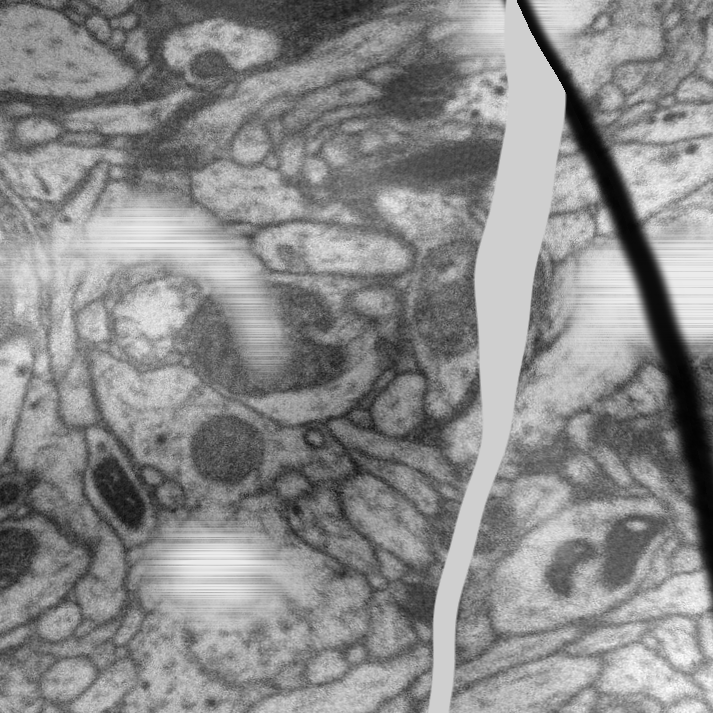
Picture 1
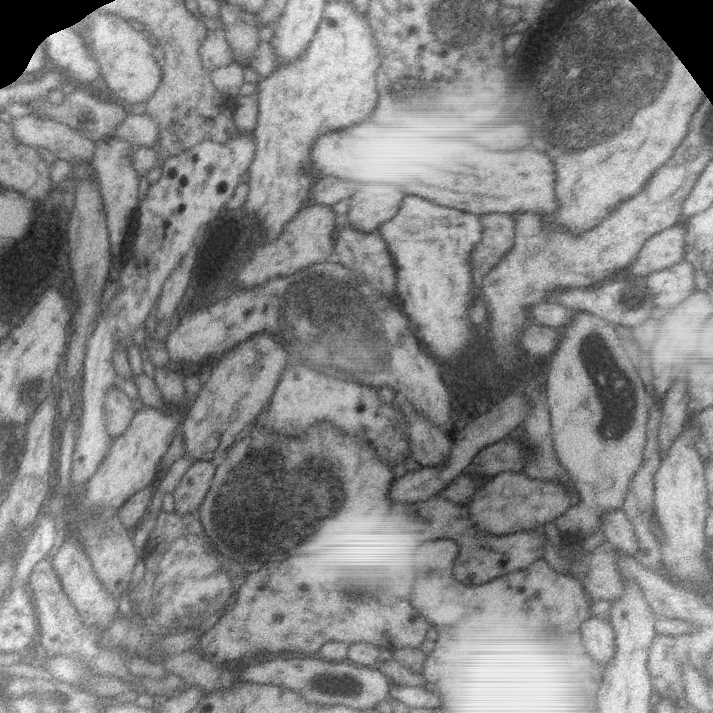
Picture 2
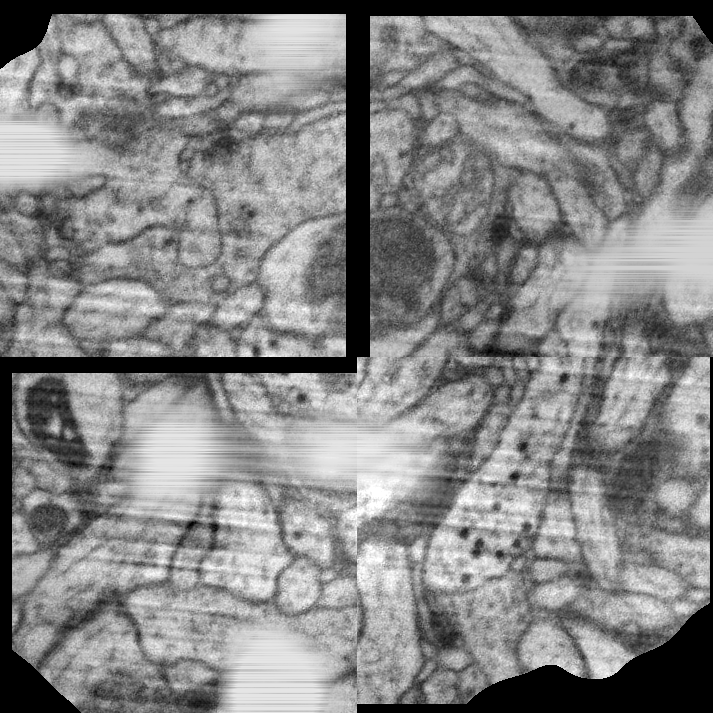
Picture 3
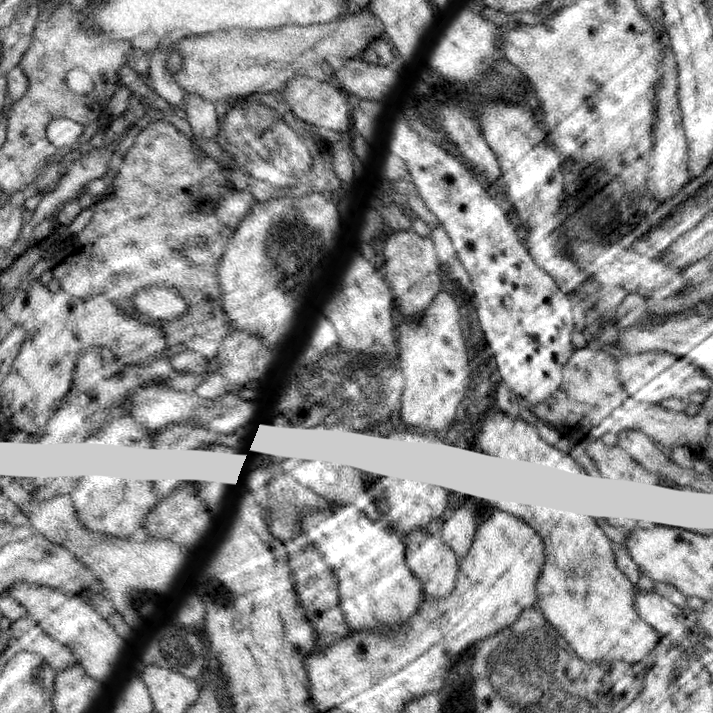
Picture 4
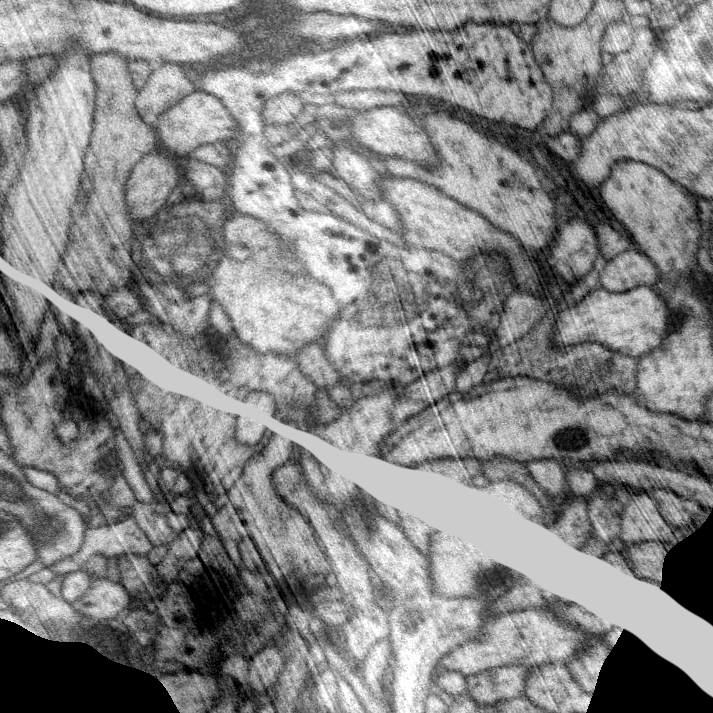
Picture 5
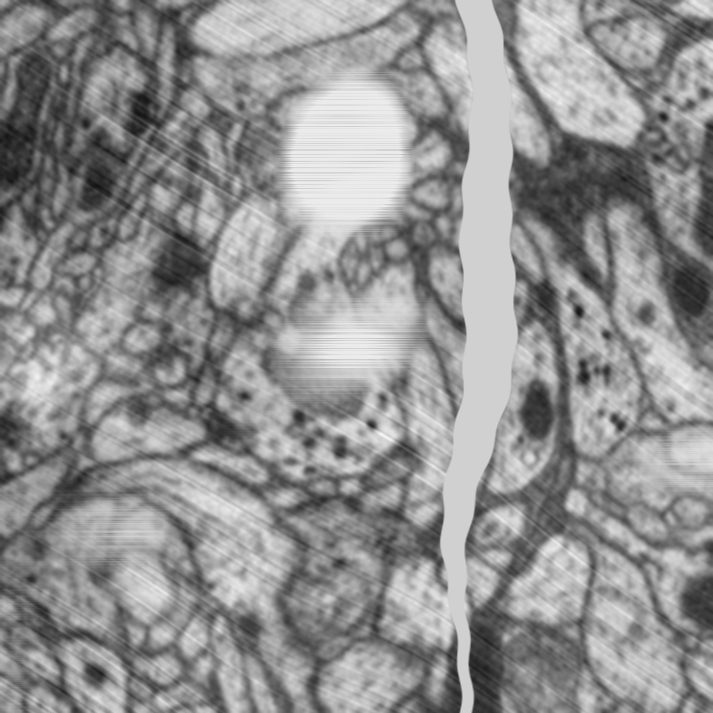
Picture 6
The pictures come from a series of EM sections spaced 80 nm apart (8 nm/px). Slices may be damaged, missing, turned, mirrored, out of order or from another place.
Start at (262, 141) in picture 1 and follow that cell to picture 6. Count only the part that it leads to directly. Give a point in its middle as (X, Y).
(434, 193)

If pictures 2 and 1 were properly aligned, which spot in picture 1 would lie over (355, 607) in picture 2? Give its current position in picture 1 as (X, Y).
(199, 460)

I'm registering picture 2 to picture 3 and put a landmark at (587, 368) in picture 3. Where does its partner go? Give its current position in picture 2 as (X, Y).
(82, 369)

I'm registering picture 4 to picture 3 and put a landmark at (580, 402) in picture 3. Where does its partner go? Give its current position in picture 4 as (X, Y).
(492, 188)

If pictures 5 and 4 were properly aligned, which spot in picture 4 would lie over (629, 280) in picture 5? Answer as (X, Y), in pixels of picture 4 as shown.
(424, 578)

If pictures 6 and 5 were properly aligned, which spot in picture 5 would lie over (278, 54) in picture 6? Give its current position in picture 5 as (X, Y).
(77, 200)

